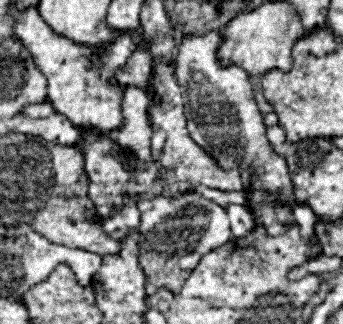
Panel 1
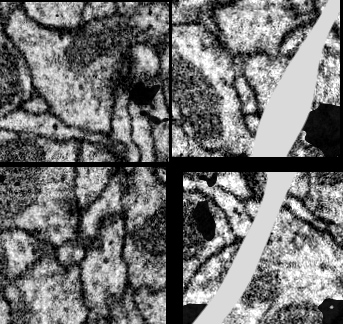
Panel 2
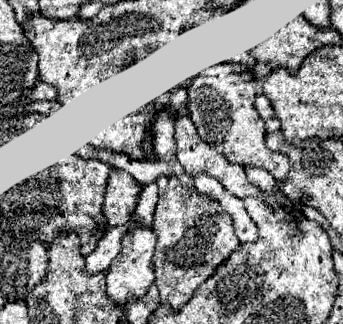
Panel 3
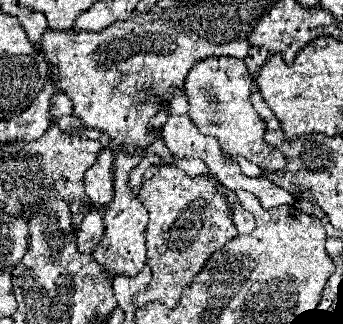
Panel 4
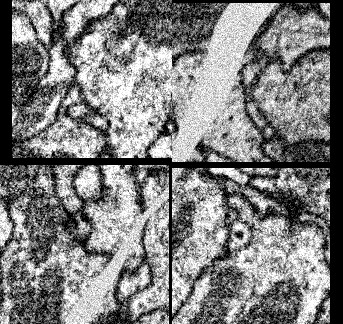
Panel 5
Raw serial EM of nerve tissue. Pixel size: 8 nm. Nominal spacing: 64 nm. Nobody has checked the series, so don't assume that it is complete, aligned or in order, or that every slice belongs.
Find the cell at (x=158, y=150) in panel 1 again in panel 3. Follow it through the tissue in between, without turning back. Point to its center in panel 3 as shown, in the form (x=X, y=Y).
(x=195, y=239)

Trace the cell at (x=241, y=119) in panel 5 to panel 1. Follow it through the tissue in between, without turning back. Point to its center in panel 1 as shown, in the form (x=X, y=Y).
(x=223, y=119)

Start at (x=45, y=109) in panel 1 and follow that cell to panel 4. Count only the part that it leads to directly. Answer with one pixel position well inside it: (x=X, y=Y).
(x=62, y=105)

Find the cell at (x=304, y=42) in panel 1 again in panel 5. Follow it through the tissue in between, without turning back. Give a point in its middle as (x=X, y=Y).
(x=324, y=96)

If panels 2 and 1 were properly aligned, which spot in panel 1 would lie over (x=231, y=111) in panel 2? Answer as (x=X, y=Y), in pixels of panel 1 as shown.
(x=250, y=125)

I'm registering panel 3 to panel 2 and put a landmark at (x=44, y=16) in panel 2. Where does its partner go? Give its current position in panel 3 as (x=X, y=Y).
(x=56, y=13)

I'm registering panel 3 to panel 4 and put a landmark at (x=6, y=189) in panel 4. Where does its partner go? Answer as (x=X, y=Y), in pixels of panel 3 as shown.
(x=16, y=203)

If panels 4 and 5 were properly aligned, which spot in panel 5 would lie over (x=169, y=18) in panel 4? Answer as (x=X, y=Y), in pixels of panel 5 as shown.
(x=166, y=2)

